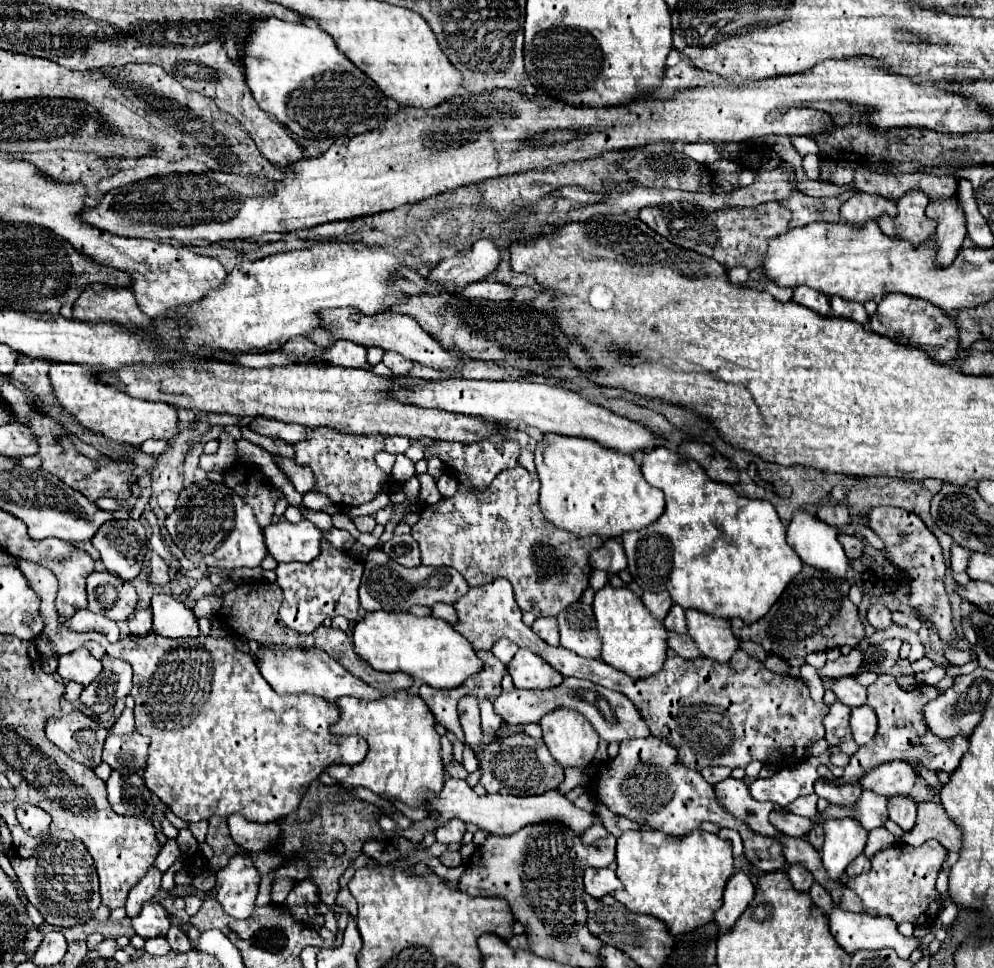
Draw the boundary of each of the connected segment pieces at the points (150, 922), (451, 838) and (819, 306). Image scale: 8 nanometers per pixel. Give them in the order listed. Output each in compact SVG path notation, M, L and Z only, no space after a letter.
M146 902L144 910L140 910L136 918L130 918L130 924L138 936L156 938L156 936L166 936L170 928L170 918L160 904Z
M450 820L448 824L440 826L436 830L436 842L440 844L452 844L452 842L460 842L462 836L466 832L466 824L460 820Z
M800 286L794 290L794 302L822 314L828 316L830 314L830 300L824 294L818 294L818 290L808 290L808 286Z

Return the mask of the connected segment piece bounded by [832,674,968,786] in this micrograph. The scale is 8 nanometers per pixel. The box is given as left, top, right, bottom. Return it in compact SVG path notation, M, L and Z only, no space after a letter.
M880 674L878 680L868 686L868 706L878 716L878 732L868 744L860 746L850 756L850 764L844 768L844 774L840 778L834 778L832 782L838 786L856 784L866 772L892 760L904 760L912 766L926 766L928 770L934 770L934 772L952 774L968 750L968 736L956 734L954 738L942 740L936 734L932 734L932 730L928 730L922 710L926 702L938 696L940 696L940 690L934 686L918 684L914 690L902 690L896 684L896 680L890 678L890 674Z

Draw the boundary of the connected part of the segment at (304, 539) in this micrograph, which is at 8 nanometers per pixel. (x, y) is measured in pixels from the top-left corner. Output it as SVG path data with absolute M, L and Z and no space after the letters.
M280 520L264 528L264 540L268 552L276 562L312 562L320 556L320 544L324 534L308 520L298 524Z

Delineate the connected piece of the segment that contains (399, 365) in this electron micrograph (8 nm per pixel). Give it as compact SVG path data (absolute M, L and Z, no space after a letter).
M384 352L384 360L382 362L392 370L394 376L408 374L410 368L412 368L412 364L414 364L412 360L408 360L408 358L404 358L404 356L396 354L396 352Z

